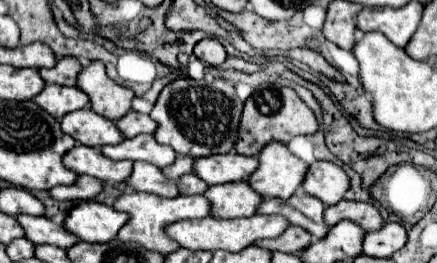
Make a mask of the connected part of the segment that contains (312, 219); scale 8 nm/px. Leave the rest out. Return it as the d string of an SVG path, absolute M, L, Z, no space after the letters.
M300 192L288 200L276 200L276 198L264 198L260 202L260 208L256 210L260 214L280 214L290 224L304 228L314 238L322 238L328 232L328 226L322 220L324 204L318 198L308 196L306 192Z

